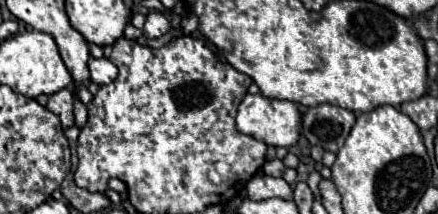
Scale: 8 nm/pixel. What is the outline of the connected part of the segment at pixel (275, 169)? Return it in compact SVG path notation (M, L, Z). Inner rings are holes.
M272 160L272 162L266 162L264 164L264 168L262 168L268 176L274 176L274 178L280 178L282 174L284 174L284 170L286 170L286 166L282 164L282 160Z

